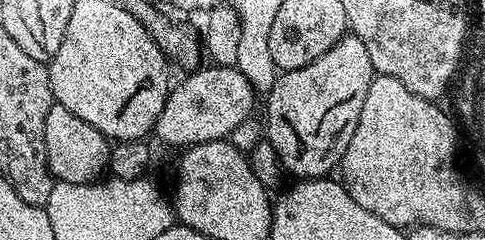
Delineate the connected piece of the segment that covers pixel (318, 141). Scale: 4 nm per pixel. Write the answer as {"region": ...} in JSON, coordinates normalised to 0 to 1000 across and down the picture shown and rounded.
{"region":[[[713,146],[672,229],[656,229],[631,279],[596,288],[571,317],[563,363],[548,392],[553,442],[544,454],[540,521],[548,579],[565,613],[577,683],[610,746],[668,746],[685,700],[709,667],[713,613],[738,529],[746,429],[771,292],[763,229],[746,163]]]}

